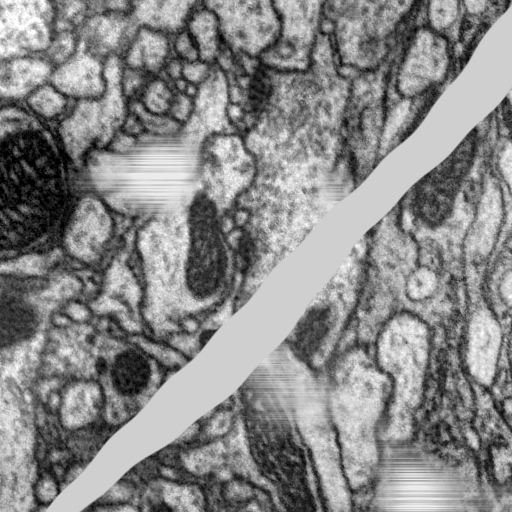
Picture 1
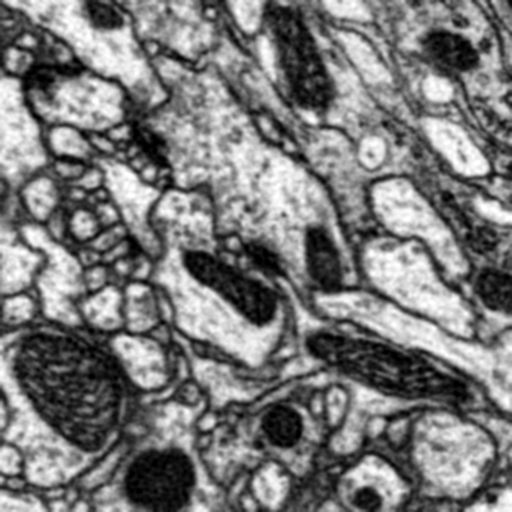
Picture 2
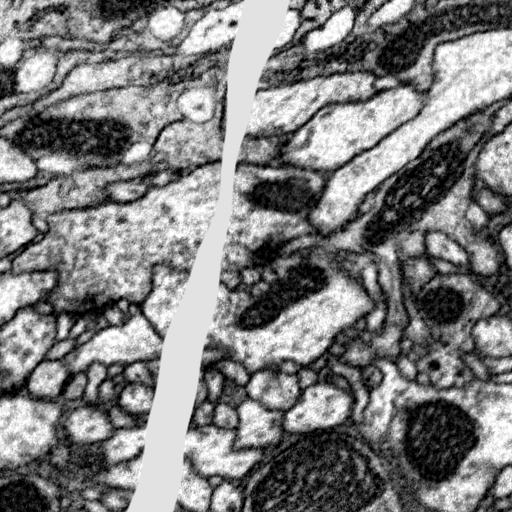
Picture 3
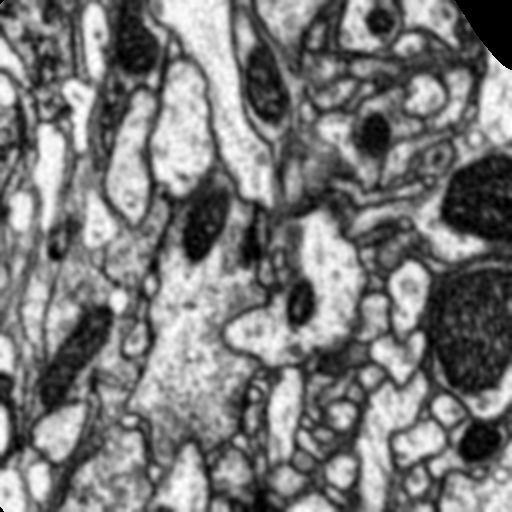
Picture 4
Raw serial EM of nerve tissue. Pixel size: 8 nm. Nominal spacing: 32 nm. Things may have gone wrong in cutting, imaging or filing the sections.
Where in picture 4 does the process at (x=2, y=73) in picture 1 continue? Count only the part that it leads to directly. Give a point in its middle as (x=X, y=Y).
(x=473, y=443)

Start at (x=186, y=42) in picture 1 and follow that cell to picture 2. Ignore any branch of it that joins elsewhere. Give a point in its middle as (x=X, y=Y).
(x=69, y=169)

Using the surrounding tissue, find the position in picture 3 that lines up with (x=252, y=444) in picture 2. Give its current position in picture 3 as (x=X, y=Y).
(x=448, y=340)

